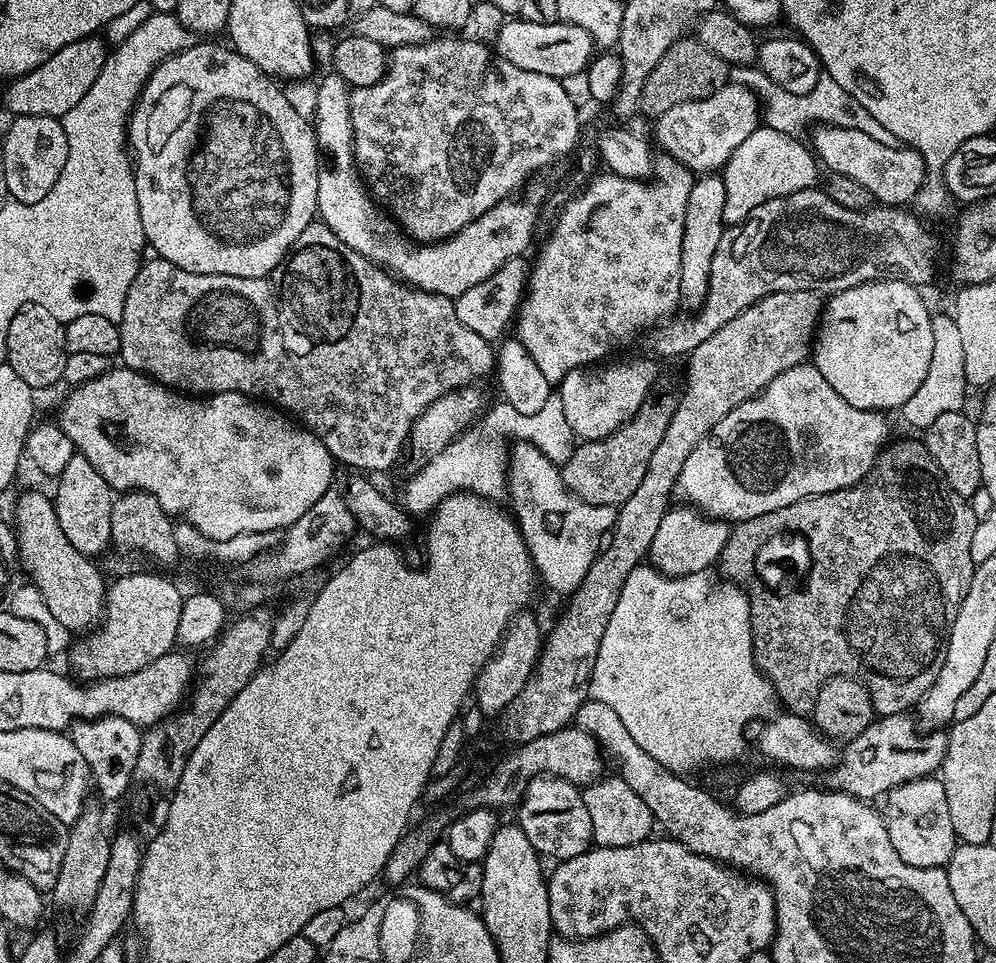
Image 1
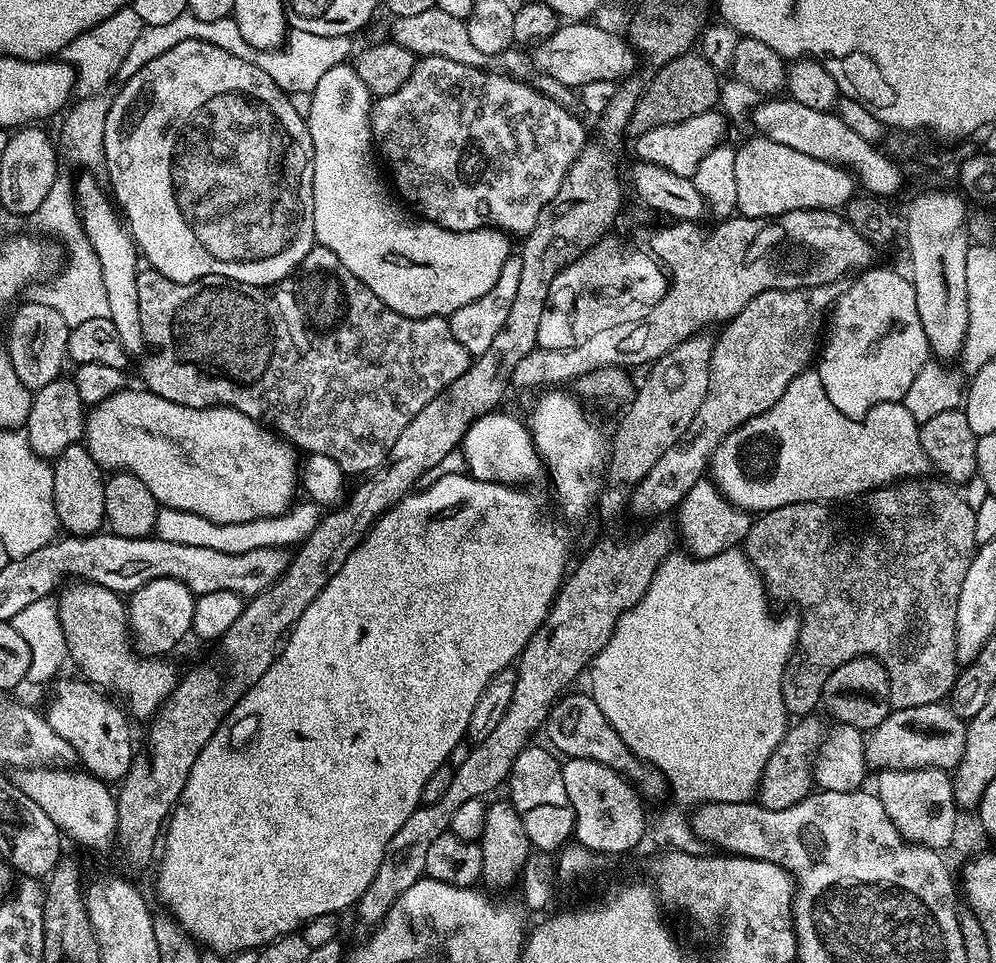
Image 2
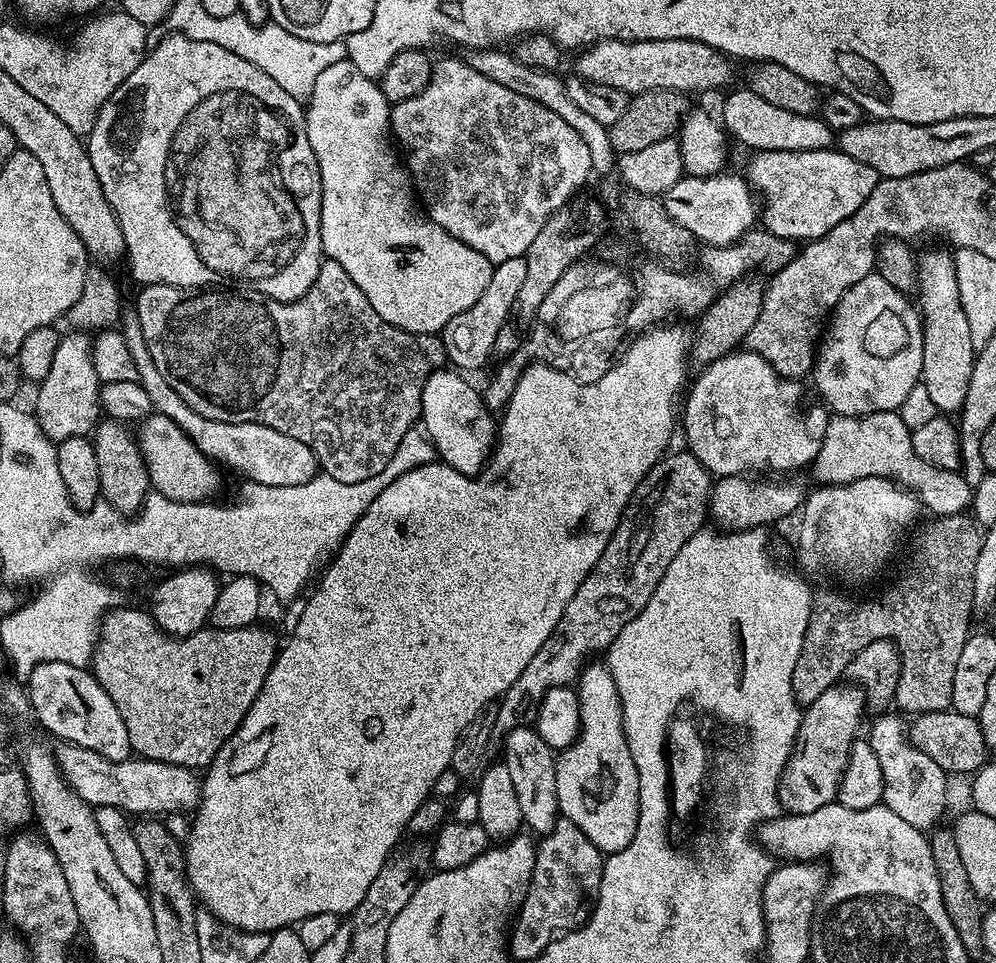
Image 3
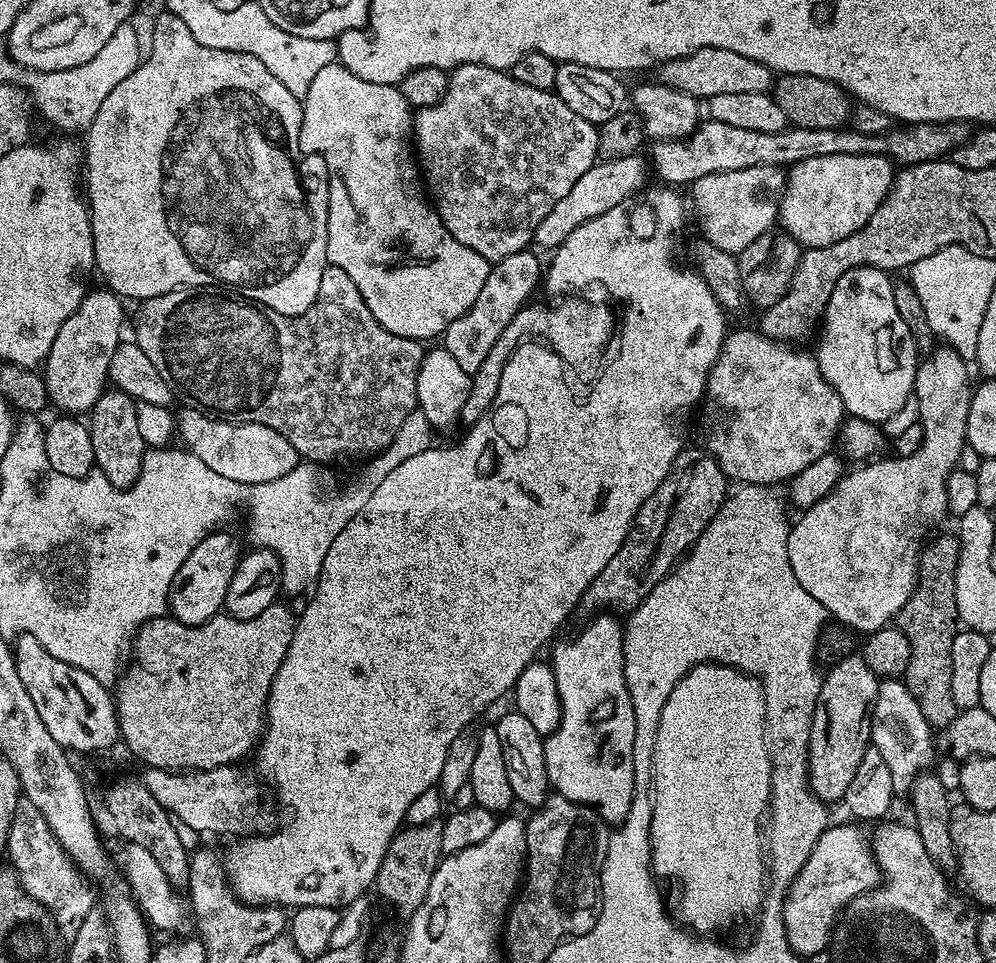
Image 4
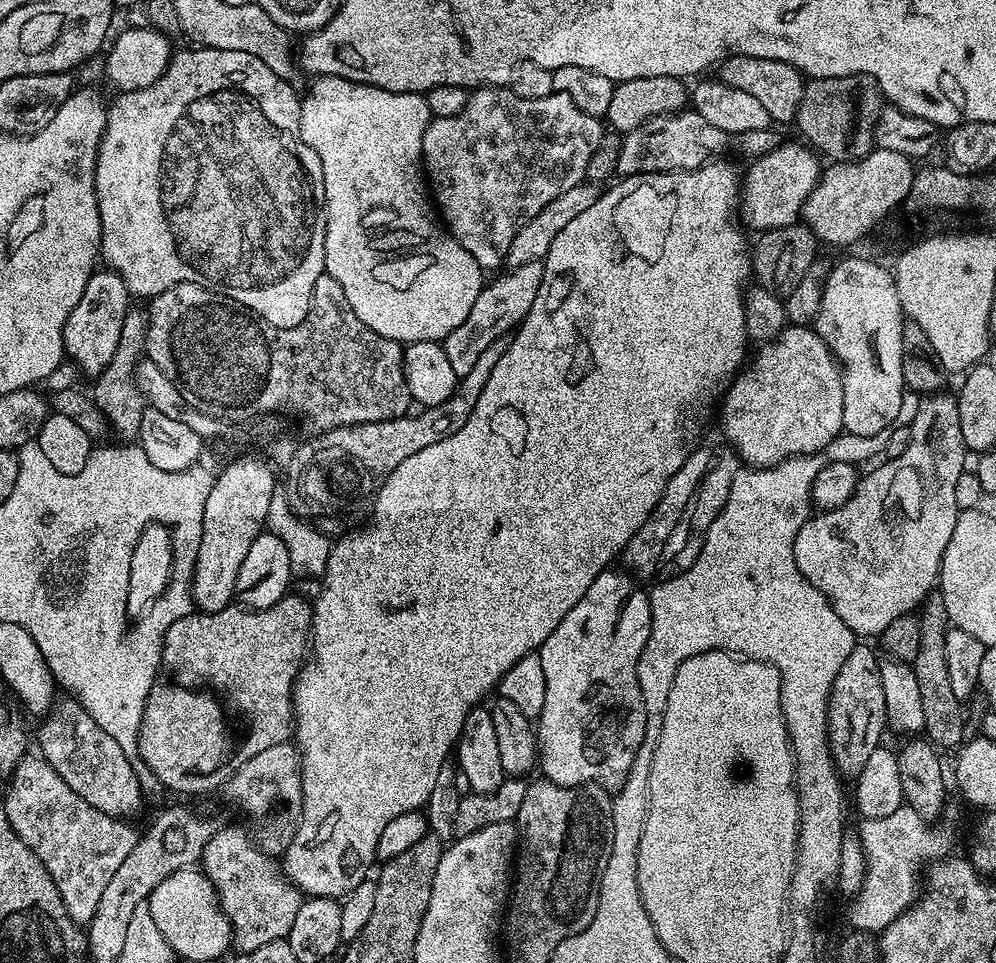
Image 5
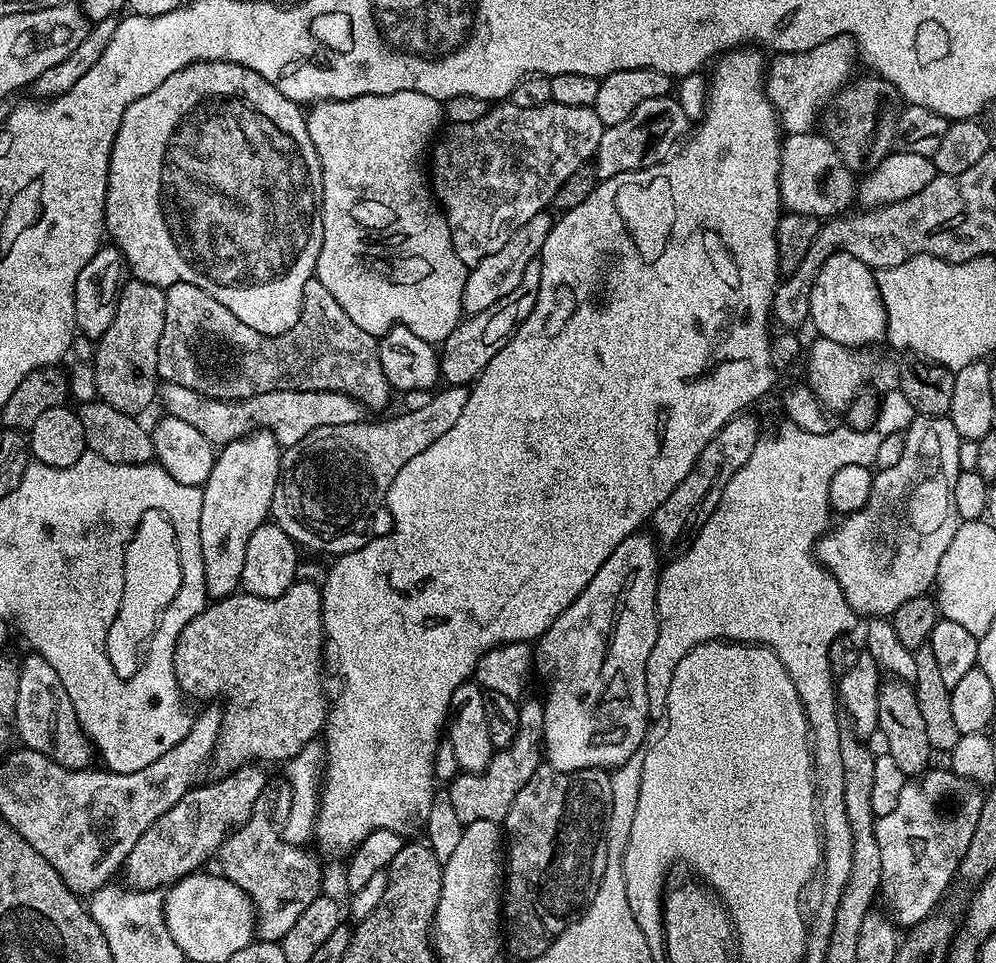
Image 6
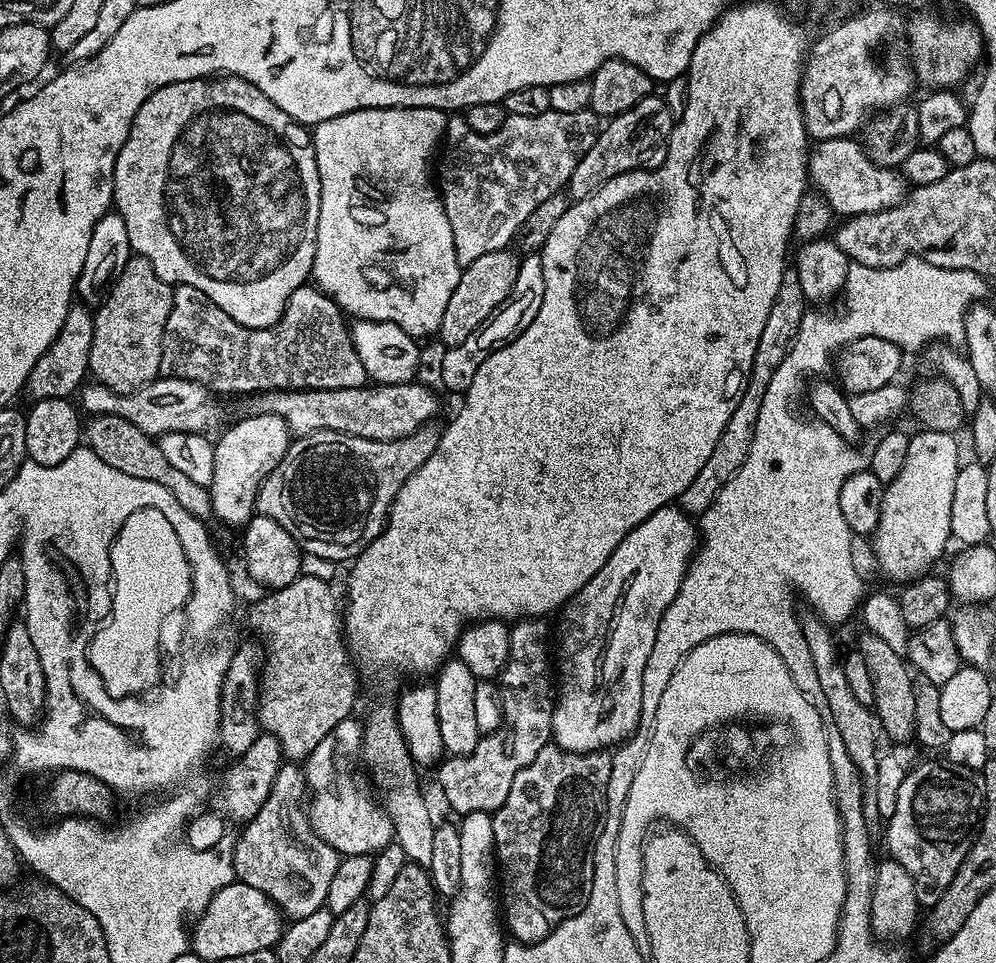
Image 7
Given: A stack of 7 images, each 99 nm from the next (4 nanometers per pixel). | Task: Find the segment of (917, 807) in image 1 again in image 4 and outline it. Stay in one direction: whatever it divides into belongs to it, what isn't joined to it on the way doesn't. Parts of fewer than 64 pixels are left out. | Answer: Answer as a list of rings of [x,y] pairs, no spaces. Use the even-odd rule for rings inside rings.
[[[884,678],[880,681],[872,715],[871,747],[876,748],[882,758],[886,758],[886,767],[890,770],[890,778],[894,778],[894,790],[897,794],[911,793],[916,777],[933,767],[932,759],[938,753],[934,729],[926,722],[922,706],[918,706],[914,694],[910,694],[903,679]]]

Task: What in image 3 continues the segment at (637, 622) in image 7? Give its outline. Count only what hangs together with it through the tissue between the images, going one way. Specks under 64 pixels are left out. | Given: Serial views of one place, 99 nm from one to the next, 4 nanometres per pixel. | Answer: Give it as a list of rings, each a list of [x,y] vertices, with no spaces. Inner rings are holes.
[[[589,662],[584,665],[578,677],[578,695],[580,698],[580,735],[577,736],[575,742],[569,748],[563,749],[556,757],[556,789],[558,790],[558,806],[560,807],[560,816],[563,819],[574,822],[574,826],[578,826],[578,830],[582,830],[582,834],[586,834],[586,838],[590,838],[590,842],[594,842],[594,846],[598,846],[601,852],[607,854],[609,852],[617,852],[622,850],[622,846],[630,846],[630,838],[634,838],[634,830],[638,830],[638,810],[640,803],[638,802],[638,770],[634,766],[634,758],[628,749],[628,743],[624,737],[624,723],[622,722],[622,706],[618,698],[618,686],[614,686],[614,678],[610,674],[607,663]]]

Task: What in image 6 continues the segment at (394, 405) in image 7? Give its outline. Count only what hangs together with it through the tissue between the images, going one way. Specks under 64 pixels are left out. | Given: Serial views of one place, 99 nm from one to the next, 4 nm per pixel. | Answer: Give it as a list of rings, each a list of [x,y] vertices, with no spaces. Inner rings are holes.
[[[169,380],[163,381],[159,385],[158,404],[164,407],[163,411],[167,415],[182,418],[182,422],[194,426],[194,430],[200,431],[202,438],[206,438],[214,446],[223,446],[235,440],[241,440],[244,436],[251,436],[257,430],[263,430],[269,432],[280,443],[281,449],[286,449],[302,442],[302,438],[306,438],[306,434],[310,434],[322,426],[350,426],[361,423],[366,416],[364,405],[341,392],[331,392],[330,390],[318,390],[317,392],[314,390],[306,390],[305,392],[302,390],[270,390],[266,394],[254,394],[254,398],[246,398],[245,400],[215,400],[209,396],[198,394],[186,386],[178,386],[178,382],[170,382]]]

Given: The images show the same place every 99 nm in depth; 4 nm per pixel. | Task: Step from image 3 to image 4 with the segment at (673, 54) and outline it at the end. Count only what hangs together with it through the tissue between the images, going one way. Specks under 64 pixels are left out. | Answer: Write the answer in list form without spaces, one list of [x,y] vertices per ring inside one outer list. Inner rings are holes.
[[[697,48],[689,56],[668,59],[665,64],[659,65],[658,72],[659,83],[695,96],[700,102],[708,102],[718,94],[762,94],[771,93],[774,88],[774,73],[771,68],[762,62],[754,62],[754,58],[746,54],[737,54],[732,48]]]

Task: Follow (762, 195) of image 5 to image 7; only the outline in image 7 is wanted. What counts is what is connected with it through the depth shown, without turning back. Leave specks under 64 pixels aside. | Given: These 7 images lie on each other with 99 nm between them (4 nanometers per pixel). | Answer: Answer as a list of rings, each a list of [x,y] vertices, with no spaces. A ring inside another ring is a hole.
[[[847,136],[819,141],[808,154],[808,175],[811,187],[824,197],[833,213],[840,218],[874,214],[896,207],[910,192],[908,181],[897,169],[878,166],[864,153],[859,139]]]

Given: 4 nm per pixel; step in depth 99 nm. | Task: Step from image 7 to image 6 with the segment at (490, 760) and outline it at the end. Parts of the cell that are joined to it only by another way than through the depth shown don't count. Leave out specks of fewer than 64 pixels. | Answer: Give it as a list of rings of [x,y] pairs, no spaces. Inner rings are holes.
[[[539,699],[527,700],[519,705],[518,730],[510,746],[493,751],[492,761],[484,772],[461,772],[447,785],[446,794],[454,806],[454,814],[464,825],[470,822],[500,824],[510,806],[514,806],[514,798],[518,798],[522,786],[530,782],[530,774],[540,768],[544,743],[544,705]]]

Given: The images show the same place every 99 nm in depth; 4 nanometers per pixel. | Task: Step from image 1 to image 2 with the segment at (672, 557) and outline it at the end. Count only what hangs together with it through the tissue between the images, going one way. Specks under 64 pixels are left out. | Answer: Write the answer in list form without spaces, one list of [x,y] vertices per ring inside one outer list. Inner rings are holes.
[[[701,478],[694,486],[690,486],[675,509],[675,516],[674,524],[682,544],[684,540],[683,547],[697,558],[710,558],[714,554],[722,554],[727,548],[740,548],[750,534],[754,519],[753,513],[731,504],[708,478]]]

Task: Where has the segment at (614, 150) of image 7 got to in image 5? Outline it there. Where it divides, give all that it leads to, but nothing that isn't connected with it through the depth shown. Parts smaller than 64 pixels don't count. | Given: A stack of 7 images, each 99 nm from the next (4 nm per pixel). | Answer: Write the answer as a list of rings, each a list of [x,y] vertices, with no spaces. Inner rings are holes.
[[[693,110],[672,112],[669,116],[655,116],[642,126],[623,133],[618,150],[617,173],[621,177],[637,176],[643,172],[685,172],[701,168],[713,158],[725,155],[730,136],[706,122]]]

